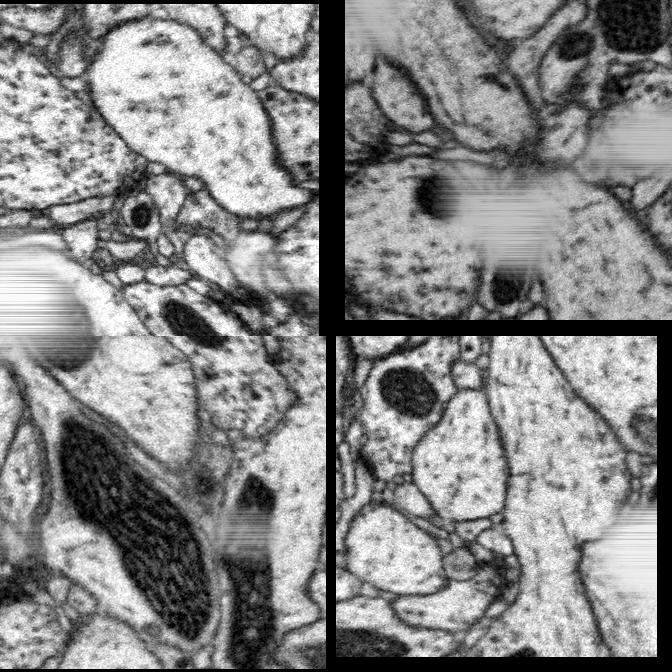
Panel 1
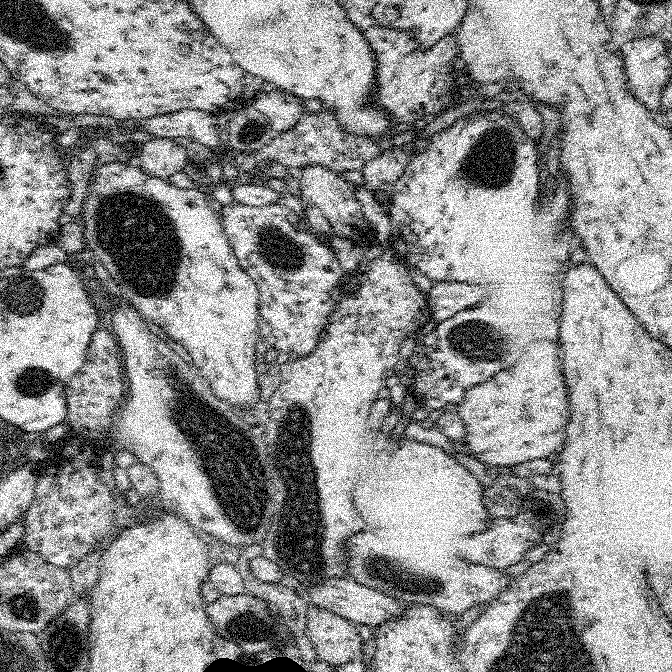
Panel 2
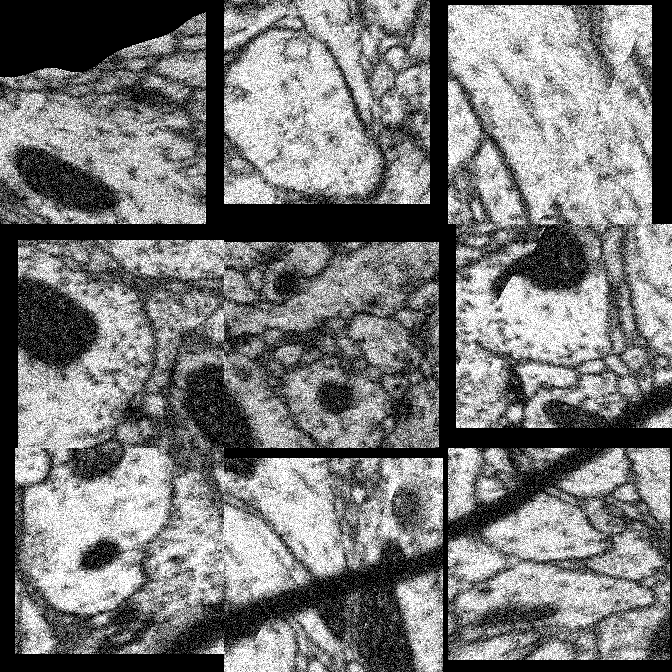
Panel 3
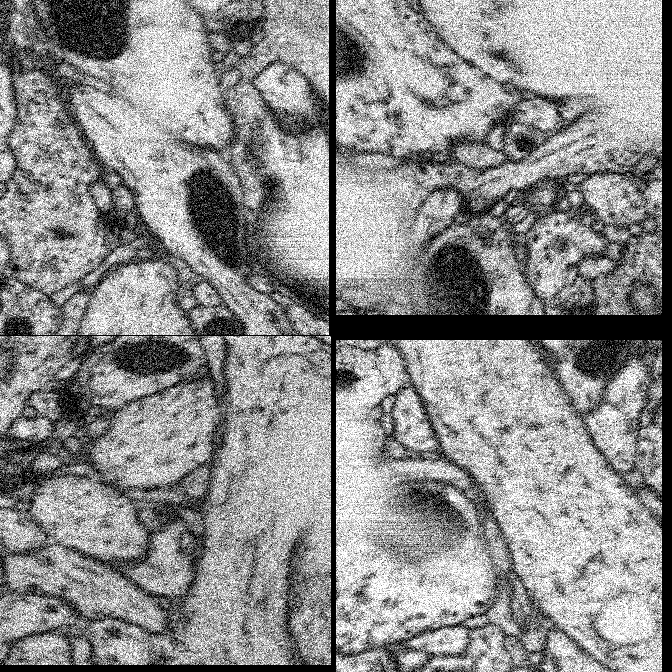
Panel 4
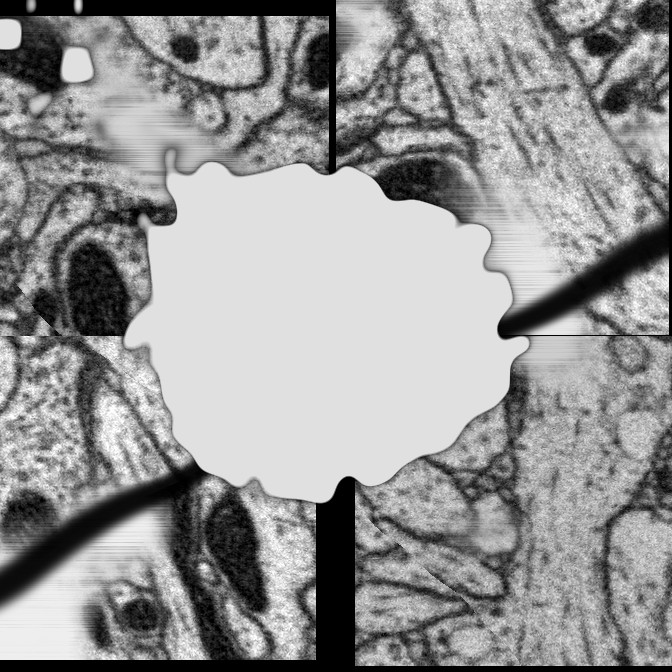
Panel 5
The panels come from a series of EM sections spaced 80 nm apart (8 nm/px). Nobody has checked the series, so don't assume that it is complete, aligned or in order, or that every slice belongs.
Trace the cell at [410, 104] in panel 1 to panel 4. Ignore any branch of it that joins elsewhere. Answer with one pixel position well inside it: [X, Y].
[413, 429]

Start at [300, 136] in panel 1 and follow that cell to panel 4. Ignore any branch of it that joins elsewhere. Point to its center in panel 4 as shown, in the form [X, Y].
[606, 142]

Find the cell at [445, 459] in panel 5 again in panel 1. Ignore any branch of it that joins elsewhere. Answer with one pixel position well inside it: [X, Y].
[462, 469]

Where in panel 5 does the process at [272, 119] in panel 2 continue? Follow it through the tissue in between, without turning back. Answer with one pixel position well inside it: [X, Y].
[208, 113]

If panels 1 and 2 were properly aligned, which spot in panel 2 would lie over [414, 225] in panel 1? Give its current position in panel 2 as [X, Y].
[469, 187]

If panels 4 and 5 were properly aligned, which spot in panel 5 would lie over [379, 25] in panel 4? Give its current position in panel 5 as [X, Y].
[71, 25]

